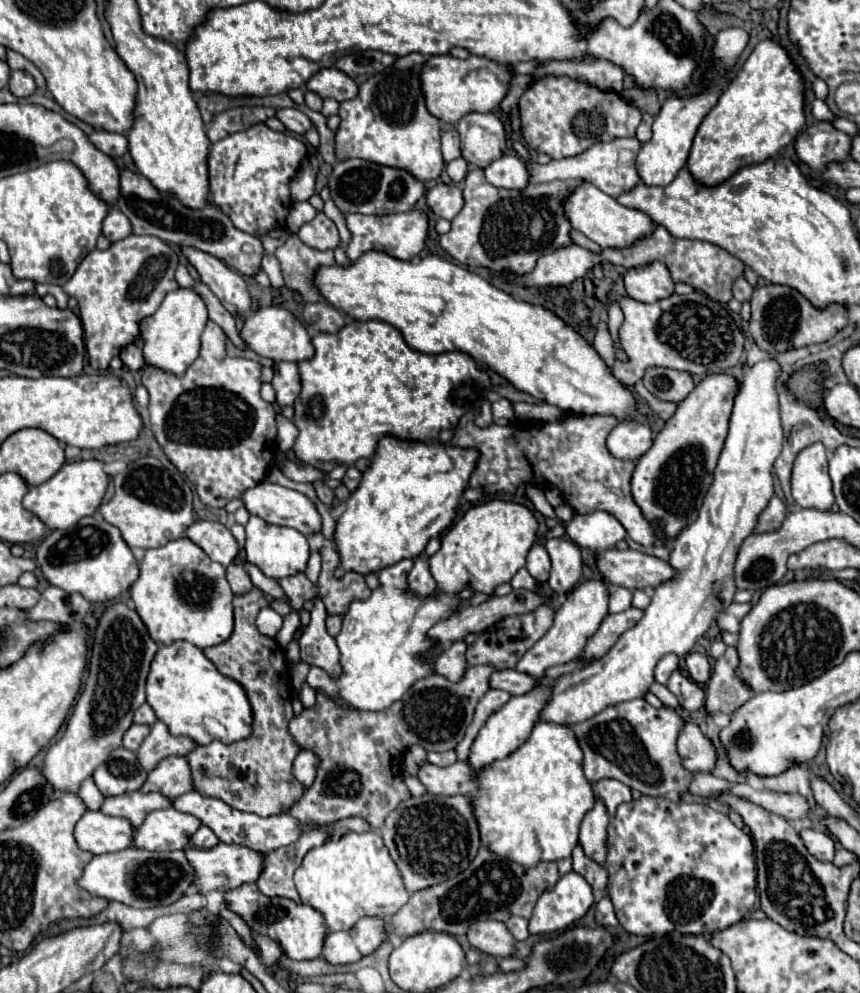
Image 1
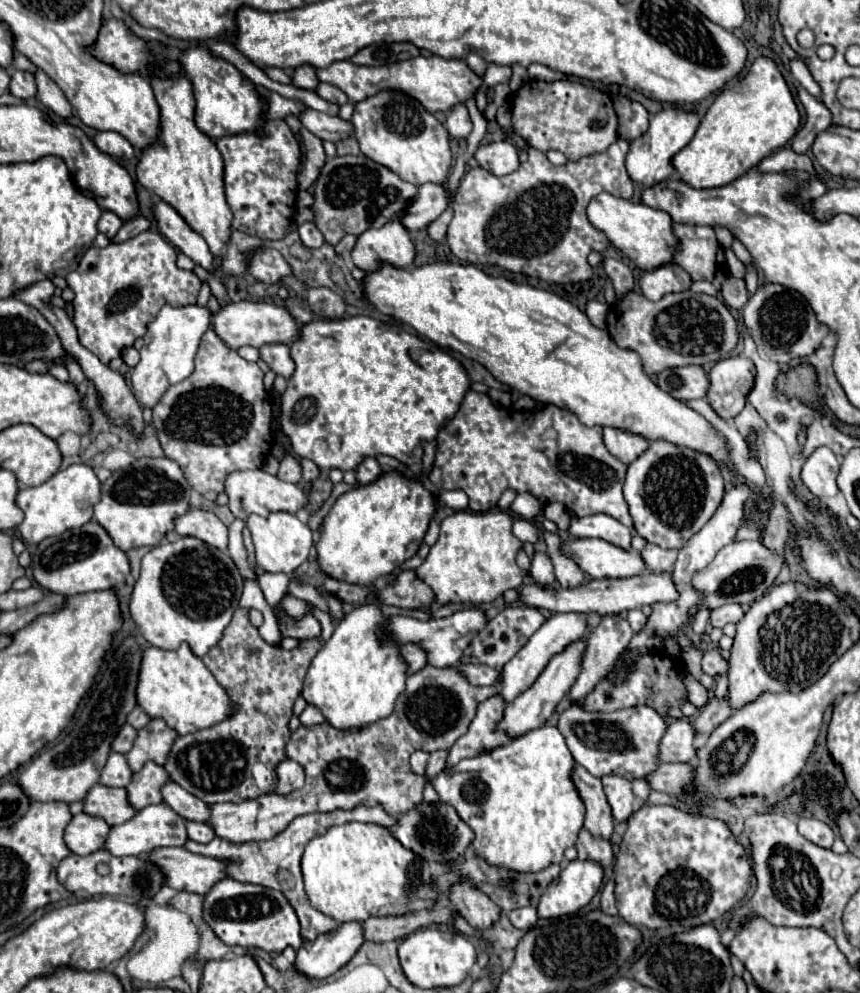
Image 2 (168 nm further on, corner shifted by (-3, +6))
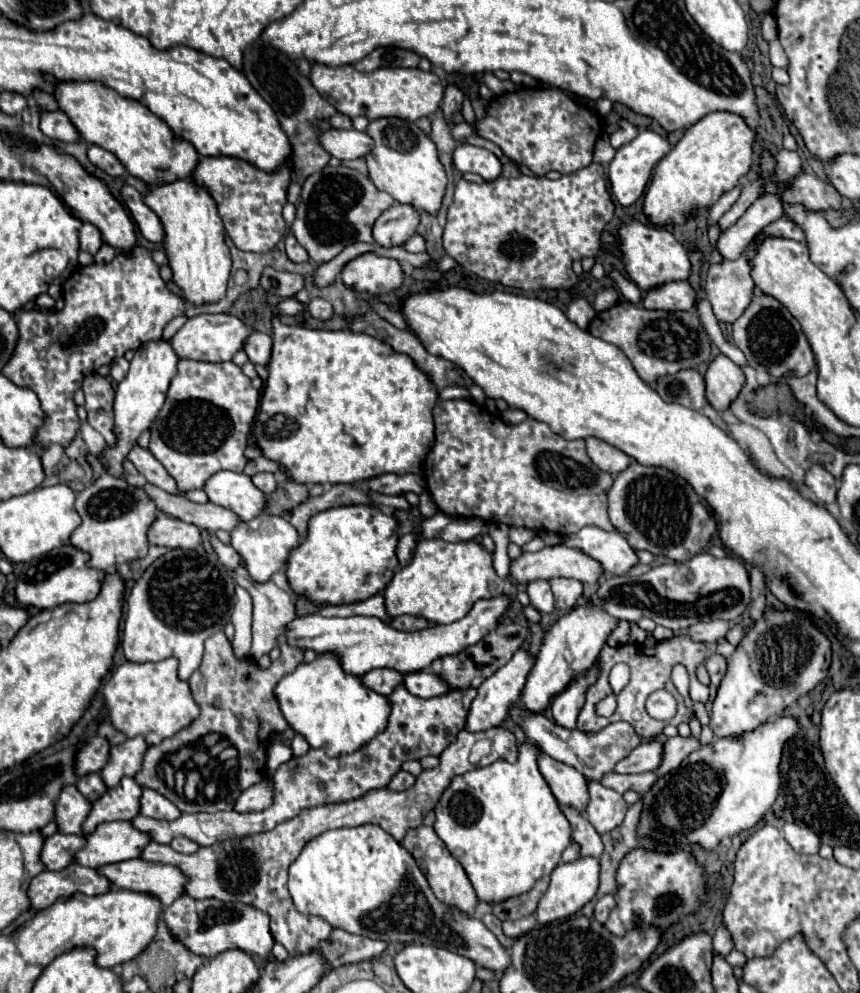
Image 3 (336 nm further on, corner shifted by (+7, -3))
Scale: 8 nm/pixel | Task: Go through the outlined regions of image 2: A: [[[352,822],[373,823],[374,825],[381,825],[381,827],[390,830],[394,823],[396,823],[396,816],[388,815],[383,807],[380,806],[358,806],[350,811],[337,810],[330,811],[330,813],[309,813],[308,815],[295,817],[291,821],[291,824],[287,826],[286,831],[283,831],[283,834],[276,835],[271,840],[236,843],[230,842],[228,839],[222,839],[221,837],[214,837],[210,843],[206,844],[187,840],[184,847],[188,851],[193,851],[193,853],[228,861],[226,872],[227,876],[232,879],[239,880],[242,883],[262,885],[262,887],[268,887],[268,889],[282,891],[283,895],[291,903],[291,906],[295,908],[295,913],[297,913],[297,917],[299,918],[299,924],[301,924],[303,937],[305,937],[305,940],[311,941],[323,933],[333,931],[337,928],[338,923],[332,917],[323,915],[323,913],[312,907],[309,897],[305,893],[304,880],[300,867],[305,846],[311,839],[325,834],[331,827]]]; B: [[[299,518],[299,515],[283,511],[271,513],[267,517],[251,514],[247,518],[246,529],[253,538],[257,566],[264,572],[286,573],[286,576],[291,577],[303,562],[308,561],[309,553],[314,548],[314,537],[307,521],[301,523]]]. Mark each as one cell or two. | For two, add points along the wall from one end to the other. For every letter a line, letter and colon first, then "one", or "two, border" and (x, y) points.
A: one
B: one

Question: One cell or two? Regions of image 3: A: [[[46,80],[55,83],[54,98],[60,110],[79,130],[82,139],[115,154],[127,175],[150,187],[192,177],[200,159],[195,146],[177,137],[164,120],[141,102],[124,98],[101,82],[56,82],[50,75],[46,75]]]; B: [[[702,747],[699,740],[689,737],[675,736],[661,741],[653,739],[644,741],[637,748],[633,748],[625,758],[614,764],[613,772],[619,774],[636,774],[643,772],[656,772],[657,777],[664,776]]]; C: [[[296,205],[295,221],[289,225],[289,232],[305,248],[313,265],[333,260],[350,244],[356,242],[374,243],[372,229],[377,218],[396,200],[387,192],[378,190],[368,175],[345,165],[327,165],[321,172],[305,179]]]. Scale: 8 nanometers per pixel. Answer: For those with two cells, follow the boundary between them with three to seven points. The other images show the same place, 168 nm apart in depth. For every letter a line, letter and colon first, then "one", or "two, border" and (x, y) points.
A: one
B: two, border (663, 741), (660, 762), (656, 771)
C: one

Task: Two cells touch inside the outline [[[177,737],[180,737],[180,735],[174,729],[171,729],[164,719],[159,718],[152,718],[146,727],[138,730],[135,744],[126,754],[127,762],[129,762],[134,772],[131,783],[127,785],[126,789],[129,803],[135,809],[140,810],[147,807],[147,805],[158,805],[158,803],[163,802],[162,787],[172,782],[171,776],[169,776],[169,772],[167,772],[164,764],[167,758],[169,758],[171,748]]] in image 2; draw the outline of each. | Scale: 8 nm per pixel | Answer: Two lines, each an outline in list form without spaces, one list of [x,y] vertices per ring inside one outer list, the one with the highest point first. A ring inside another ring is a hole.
[[[152,718],[146,727],[138,730],[135,744],[126,754],[133,772],[140,771],[150,761],[164,765],[177,737],[180,735],[164,719]]]
[[[155,761],[145,763],[140,771],[134,772],[126,787],[129,803],[138,810],[147,805],[158,805],[163,802],[162,787],[170,782],[171,776],[164,765]]]

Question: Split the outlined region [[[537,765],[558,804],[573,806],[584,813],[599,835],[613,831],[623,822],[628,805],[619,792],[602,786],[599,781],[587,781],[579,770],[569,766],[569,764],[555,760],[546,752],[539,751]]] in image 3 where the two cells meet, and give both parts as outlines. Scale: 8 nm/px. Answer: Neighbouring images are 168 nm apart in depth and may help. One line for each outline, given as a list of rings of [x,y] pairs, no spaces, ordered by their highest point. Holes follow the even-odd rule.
[[[539,751],[537,765],[559,805],[573,806],[584,813],[589,802],[588,781],[569,764],[555,760],[546,752]]]
[[[588,781],[589,802],[584,815],[599,835],[611,832],[623,822],[628,805],[619,792],[602,786],[599,781]]]

